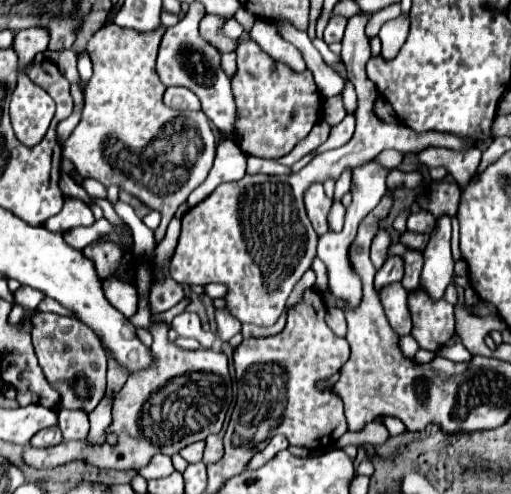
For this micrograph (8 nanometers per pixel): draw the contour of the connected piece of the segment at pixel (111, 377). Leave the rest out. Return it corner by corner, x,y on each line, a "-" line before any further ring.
103,345
103,348
105,349
108,358
106,376
107,388
105,396
113,400
116,394
122,389
123,385
125,384
128,378
128,373
124,367
121,367
121,365
117,364
117,362
111,355
111,351
109,351
109,349
105,347
105,345

